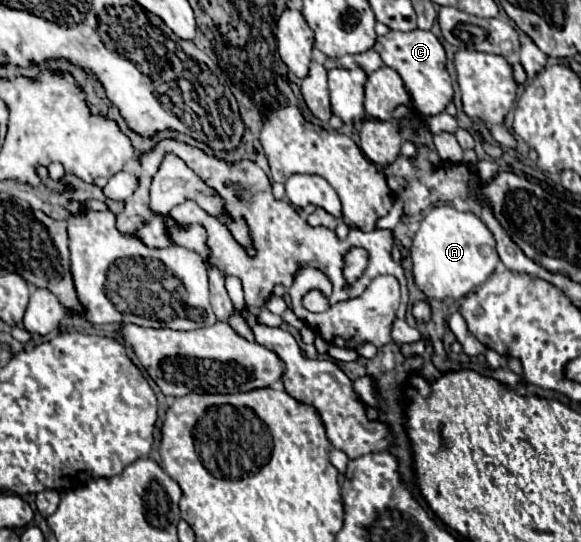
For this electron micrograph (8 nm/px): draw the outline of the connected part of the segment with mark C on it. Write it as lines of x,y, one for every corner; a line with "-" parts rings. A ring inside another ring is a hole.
413,29
409,33
389,31
387,35
377,37
373,49
381,55
381,59
383,59
383,63
387,67
395,69
401,75
407,91
411,91
413,111
415,111
417,117
399,119
401,127
411,127
411,129
417,131
425,119
445,111
445,107
453,99
453,87
451,87
449,73
445,69
443,45
441,45
441,41
431,31
421,31
421,29

